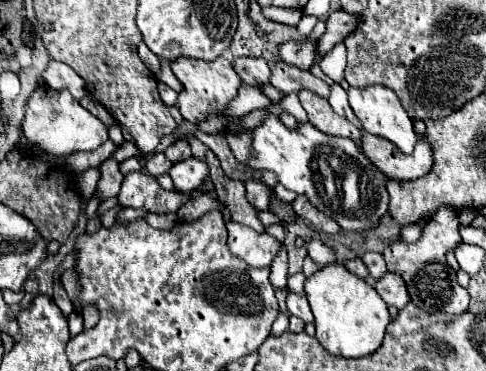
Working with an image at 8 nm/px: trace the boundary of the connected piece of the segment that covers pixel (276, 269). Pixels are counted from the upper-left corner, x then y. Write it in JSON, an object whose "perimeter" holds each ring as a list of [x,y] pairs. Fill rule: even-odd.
{"perimeter":[[[282,246],[282,252],[278,254],[278,260],[274,260],[272,268],[270,268],[270,282],[276,290],[284,290],[284,292],[290,292],[288,290],[288,256],[286,256],[286,248]]]}

